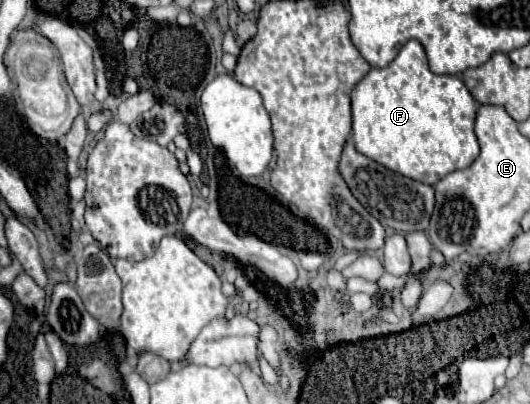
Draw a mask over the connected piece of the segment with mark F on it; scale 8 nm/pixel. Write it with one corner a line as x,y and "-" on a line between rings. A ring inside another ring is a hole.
415,39
407,41
391,65
383,69
371,69
353,89
353,141
355,149
365,157
385,165
387,169
401,173
409,179
435,185
451,171
469,167
479,155
479,141
473,133
479,103
467,91
465,83
457,77
439,77
429,71
423,45

